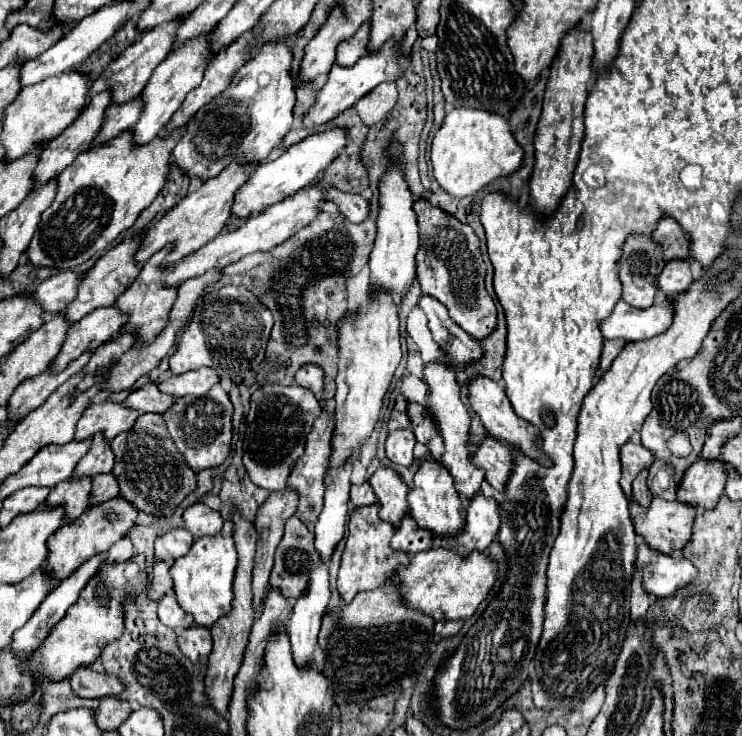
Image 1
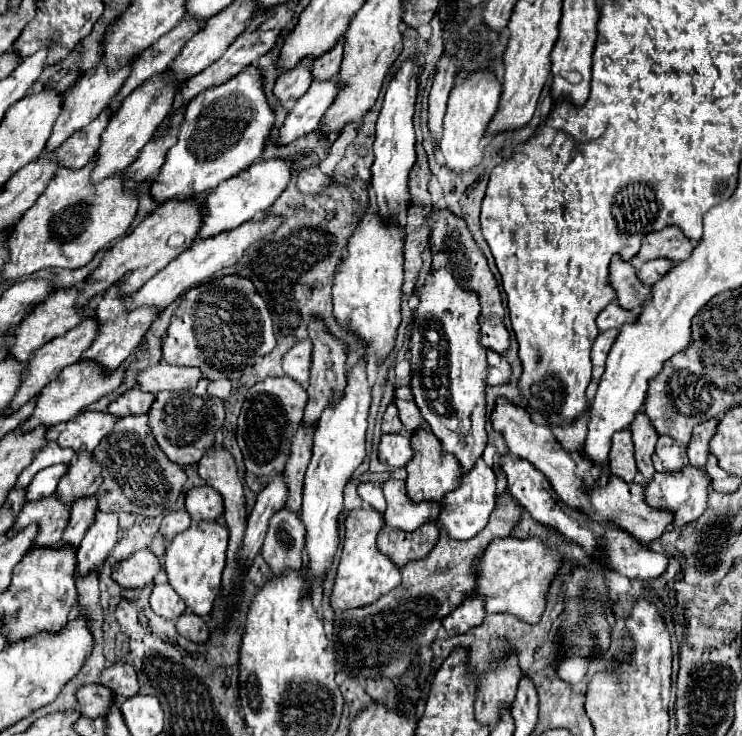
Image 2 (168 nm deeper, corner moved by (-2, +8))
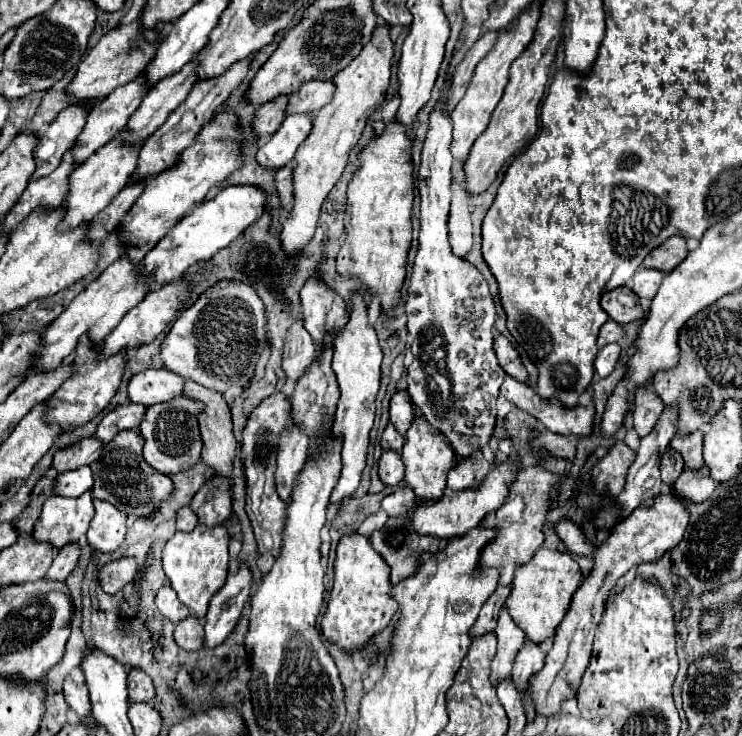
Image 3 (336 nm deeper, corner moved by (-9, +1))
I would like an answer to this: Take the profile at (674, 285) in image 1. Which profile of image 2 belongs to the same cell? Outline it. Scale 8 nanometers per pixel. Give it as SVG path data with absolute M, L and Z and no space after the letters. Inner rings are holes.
M666 257L662 259L654 259L654 261L646 261L644 265L640 265L638 269L638 277L642 283L646 285L654 285L658 279L662 279L664 273L668 273L674 267L674 261L666 261Z

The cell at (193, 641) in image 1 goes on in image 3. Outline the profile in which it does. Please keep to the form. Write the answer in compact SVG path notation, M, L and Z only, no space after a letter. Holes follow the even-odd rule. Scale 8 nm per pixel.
M189 614L185 620L181 620L175 626L173 638L185 650L201 650L201 646L203 646L203 624L197 620L197 616Z

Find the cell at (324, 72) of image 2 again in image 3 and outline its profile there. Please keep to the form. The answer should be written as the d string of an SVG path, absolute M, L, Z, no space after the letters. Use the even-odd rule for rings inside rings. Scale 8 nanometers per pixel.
M305 82L297 92L289 94L289 108L285 114L313 114L331 100L333 92L333 82Z

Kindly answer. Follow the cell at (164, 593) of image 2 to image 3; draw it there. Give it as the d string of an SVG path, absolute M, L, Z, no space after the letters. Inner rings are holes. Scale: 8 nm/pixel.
M165 584L165 586L157 592L155 604L157 604L159 612L161 612L163 616L167 616L173 624L177 624L179 620L183 620L183 618L189 616L189 608L185 608L185 606L179 602L177 594L173 592L173 588L171 588L169 584Z

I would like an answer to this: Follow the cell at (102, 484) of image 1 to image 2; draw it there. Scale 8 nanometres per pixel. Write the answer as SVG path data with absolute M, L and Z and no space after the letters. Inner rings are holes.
M82 497L82 501L76 501L72 505L72 515L70 515L70 523L64 531L62 543L68 543L72 547L78 547L82 537L86 535L86 529L90 529L94 517L98 511L98 501L96 497Z

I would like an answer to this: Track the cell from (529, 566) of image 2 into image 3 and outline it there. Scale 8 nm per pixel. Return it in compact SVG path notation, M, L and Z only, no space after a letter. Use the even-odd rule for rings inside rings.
M539 548L529 564L523 564L515 570L513 592L507 598L509 614L515 618L515 624L521 626L529 640L541 644L555 636L555 630L569 608L573 592L581 586L581 580L581 570L569 554L551 548Z

